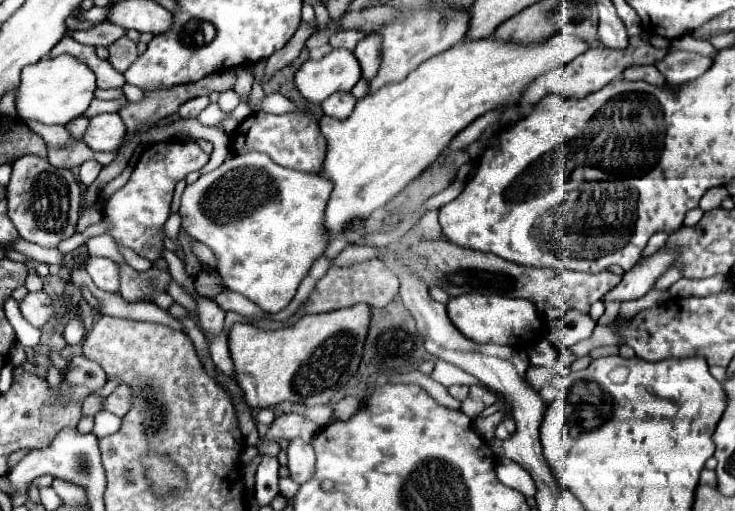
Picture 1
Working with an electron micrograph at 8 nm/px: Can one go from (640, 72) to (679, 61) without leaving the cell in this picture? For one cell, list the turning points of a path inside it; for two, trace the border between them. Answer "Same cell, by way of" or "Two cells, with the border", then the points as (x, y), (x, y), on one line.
Two cells, with the border (654, 65), (661, 71), (661, 74), (664, 76), (665, 86)

